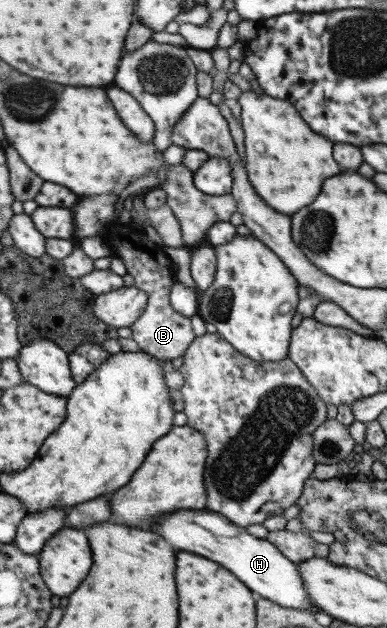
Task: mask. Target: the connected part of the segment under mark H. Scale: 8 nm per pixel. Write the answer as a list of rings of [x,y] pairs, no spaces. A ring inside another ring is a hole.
[[[182,509],[178,513],[158,517],[156,523],[152,525],[152,531],[160,533],[166,541],[170,541],[174,547],[182,551],[198,553],[210,561],[220,563],[222,567],[232,571],[248,589],[258,591],[258,595],[274,601],[283,608],[317,610],[305,592],[298,562],[290,561],[273,543],[250,535],[246,528],[234,525],[226,516],[208,509],[202,511]],[[202,519],[208,519],[208,523]]]

